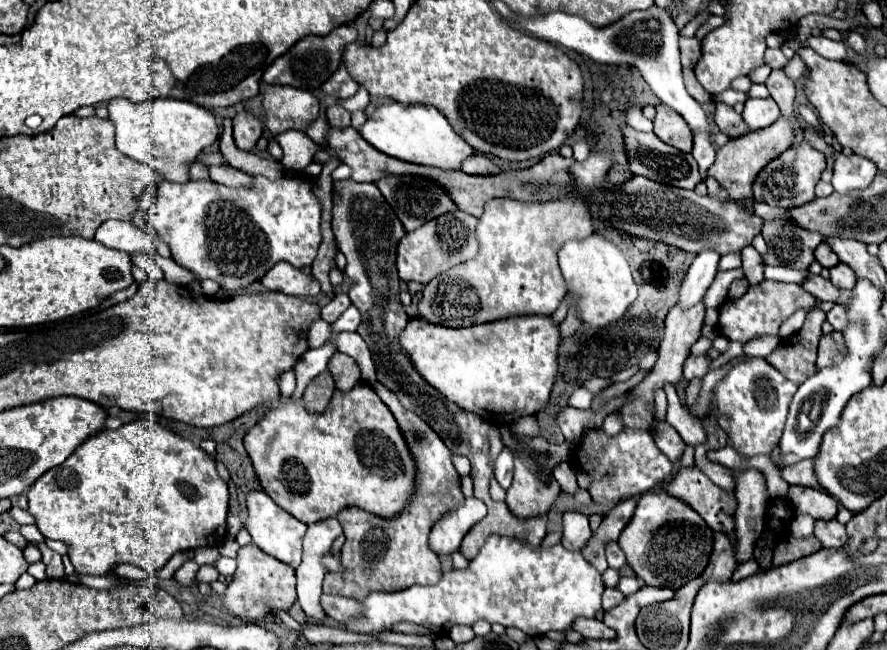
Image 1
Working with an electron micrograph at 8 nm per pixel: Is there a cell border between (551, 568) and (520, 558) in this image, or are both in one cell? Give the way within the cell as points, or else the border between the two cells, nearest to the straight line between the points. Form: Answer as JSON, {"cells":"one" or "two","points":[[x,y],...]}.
{"cells":"one","points":[[535,563]]}

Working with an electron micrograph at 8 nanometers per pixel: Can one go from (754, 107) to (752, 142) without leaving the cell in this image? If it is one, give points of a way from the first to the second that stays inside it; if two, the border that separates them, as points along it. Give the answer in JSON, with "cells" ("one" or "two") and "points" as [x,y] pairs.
{"cells":"two","points":[[749,131],[755,132],[756,130],[767,128],[776,122],[781,115]]}

